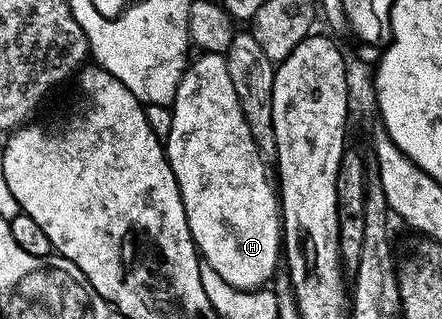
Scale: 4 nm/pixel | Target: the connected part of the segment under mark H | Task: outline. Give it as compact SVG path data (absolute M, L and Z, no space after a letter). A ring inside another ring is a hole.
M207 52L198 57L186 67L173 99L173 121L170 136L164 141L165 155L169 157L169 165L177 179L187 214L187 226L200 259L211 266L223 282L236 288L256 290L274 279L283 256L279 196L270 169L269 172L265 169L266 157L255 146L251 130L247 130L247 118L243 118L235 86L231 86L225 56Z

